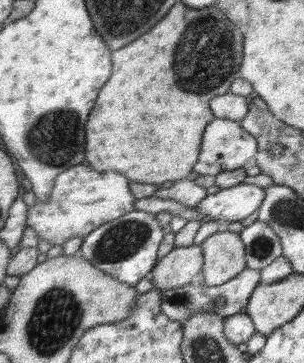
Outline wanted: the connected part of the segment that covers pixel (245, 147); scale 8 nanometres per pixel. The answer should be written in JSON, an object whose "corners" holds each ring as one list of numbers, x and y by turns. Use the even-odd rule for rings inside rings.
{"corners":[[214,118,214,125,206,130,206,145,201,145,202,161,194,166,194,173,198,175,215,175,219,173,240,169,246,165,250,157,258,152,258,141,240,122,230,119]]}

